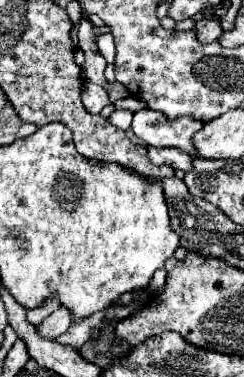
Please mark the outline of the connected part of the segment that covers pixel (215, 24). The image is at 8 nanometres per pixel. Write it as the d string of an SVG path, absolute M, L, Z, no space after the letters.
M213 16L211 20L197 20L195 24L195 34L197 34L197 40L209 44L209 42L215 42L217 36L223 32L221 28L221 20L217 16Z

